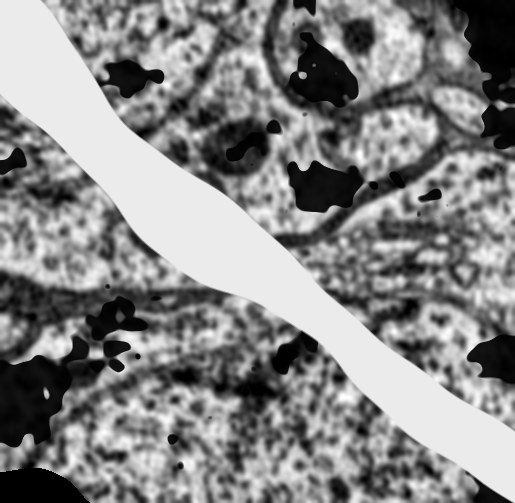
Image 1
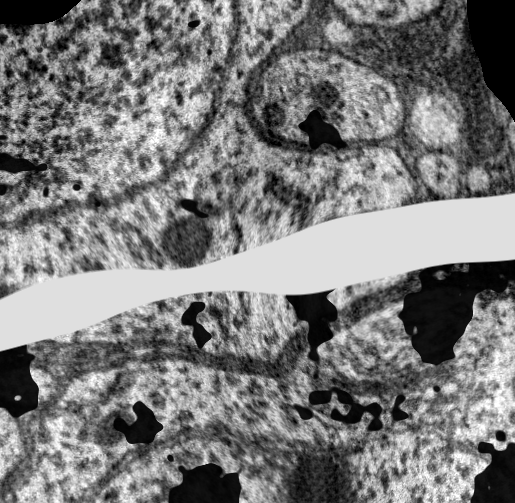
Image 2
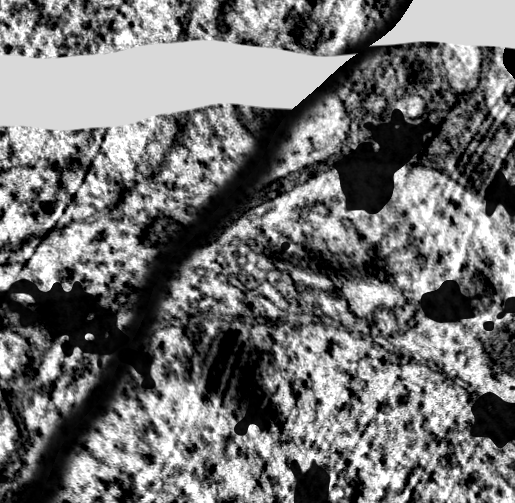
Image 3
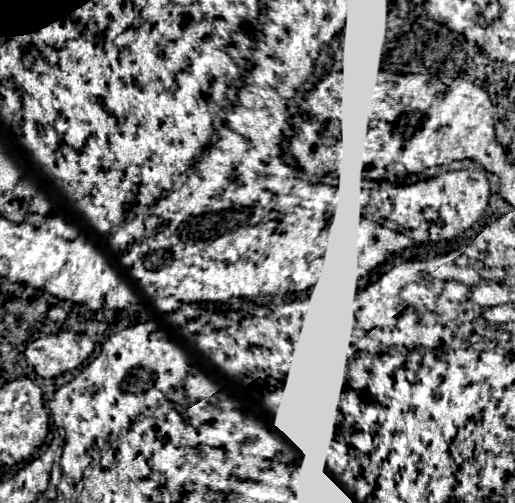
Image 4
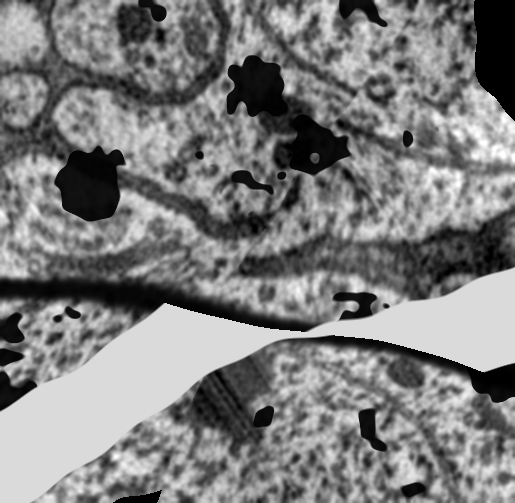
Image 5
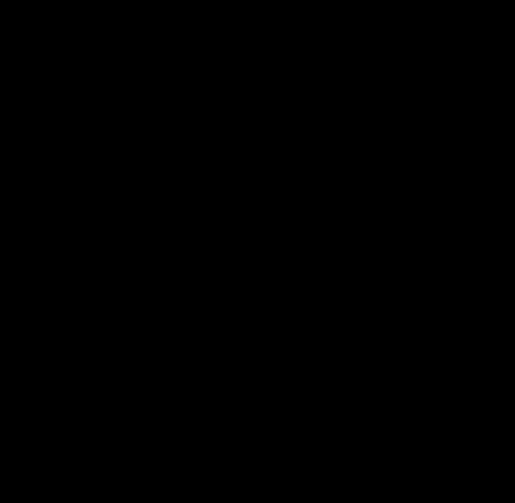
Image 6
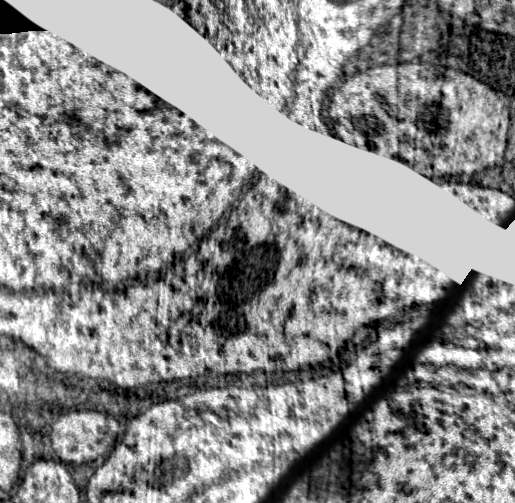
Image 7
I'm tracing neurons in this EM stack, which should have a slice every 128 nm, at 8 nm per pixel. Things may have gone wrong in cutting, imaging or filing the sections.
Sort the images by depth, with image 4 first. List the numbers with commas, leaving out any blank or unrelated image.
4, 1, 7, 5, 2, 3

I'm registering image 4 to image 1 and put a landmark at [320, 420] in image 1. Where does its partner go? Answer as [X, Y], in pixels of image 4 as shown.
[437, 440]

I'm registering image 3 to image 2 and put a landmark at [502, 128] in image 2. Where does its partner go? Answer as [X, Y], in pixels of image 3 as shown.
[438, 69]

